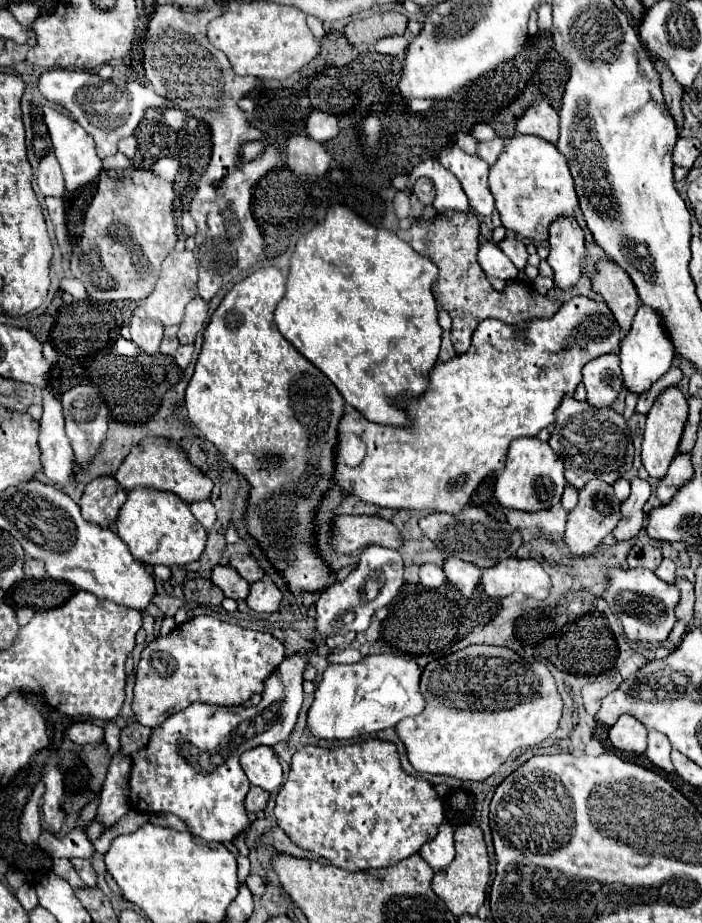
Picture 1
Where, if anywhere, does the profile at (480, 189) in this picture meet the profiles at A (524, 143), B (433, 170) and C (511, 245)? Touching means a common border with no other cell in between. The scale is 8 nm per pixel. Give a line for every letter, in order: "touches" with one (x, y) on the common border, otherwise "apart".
A: touches (490, 190)
B: touches (457, 180)
C: apart

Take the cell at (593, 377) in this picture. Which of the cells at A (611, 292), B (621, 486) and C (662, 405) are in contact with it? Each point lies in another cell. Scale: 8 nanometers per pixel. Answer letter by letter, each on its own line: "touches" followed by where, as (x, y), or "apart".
A: apart
B: apart
C: apart

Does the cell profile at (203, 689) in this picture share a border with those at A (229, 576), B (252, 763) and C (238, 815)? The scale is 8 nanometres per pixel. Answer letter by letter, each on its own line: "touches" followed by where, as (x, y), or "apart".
A: apart
B: apart
C: touches (195, 703)

